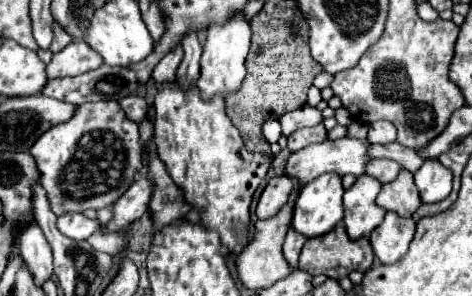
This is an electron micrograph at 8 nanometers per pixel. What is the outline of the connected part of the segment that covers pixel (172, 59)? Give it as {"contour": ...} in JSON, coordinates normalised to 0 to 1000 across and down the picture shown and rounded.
{"contour":[[[375,152],[371,172],[354,179],[354,186],[333,213],[333,226],[328,226],[328,240],[324,240],[324,274],[333,280],[333,294],[341,294],[345,280],[367,280],[367,274],[371,274],[371,240],[375,240],[383,199],[388,199],[388,166],[383,166],[383,152]]]}

